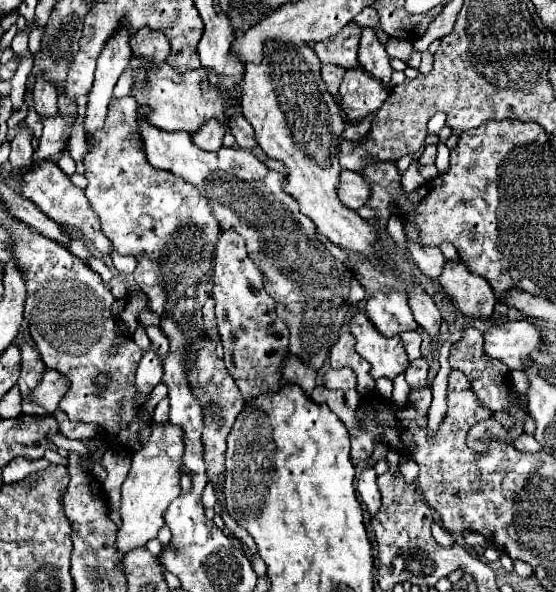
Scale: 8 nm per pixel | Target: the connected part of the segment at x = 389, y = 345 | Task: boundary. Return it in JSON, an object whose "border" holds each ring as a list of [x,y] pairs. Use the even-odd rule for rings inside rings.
{"border":[[[351,305],[349,309],[349,333],[357,339],[357,353],[369,361],[373,379],[395,379],[401,371],[407,369],[409,363],[399,335],[383,337],[375,325],[367,321],[365,311],[361,311],[357,305]]]}

